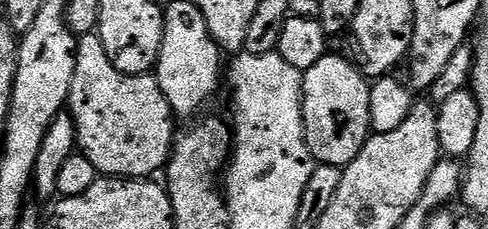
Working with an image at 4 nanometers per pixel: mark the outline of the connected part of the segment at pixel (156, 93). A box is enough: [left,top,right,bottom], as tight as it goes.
[66,33,174,180]

